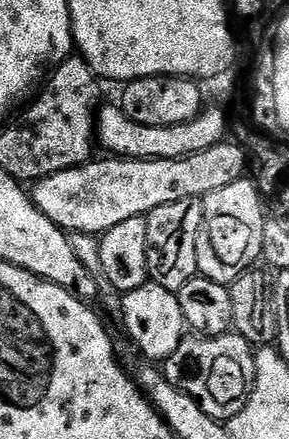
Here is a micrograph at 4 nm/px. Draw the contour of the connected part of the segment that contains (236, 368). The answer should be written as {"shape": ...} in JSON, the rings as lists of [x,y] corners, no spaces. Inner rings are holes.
{"shape":[[[234,331],[220,337],[191,335],[173,351],[169,360],[162,362],[161,372],[171,385],[189,395],[215,421],[231,420],[249,399],[255,382],[256,350],[245,338]]]}

